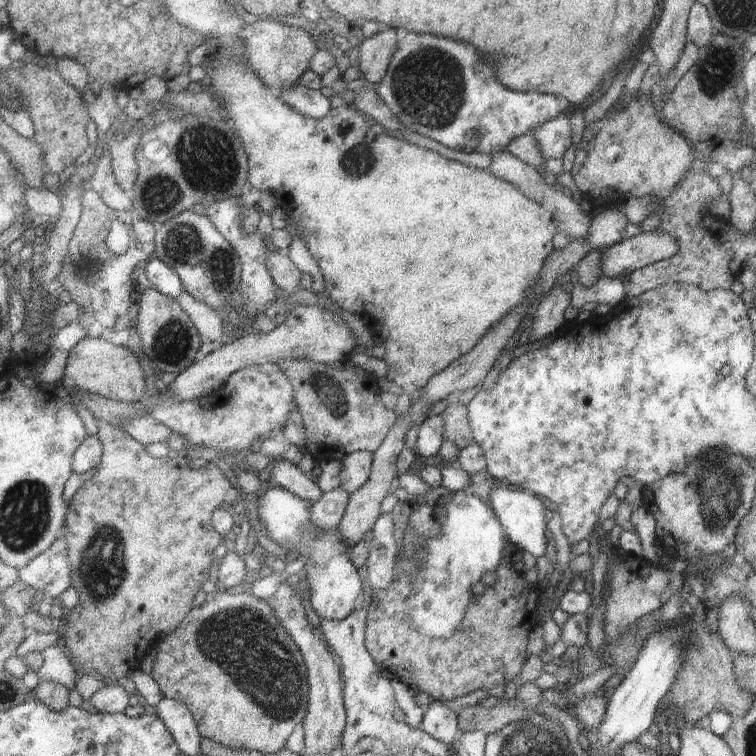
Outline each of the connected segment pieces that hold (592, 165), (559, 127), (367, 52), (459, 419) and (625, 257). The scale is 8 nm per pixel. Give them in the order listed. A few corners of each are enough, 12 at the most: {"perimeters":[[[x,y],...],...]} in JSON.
{"perimeters":[[[647,95],[586,126],[579,194],[662,199],[696,158]],[[561,113],[534,134],[546,160],[562,159],[573,142]],[[391,28],[365,38],[358,62],[367,81],[385,78],[397,45]],[[452,399],[441,413],[444,438],[475,444],[467,407]],[[640,232],[604,251],[602,274],[624,279],[672,257],[679,242]]]}

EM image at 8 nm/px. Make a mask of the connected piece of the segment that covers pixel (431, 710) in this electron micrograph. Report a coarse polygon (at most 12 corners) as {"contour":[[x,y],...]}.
{"contour":[[446,701],[425,708],[420,729],[445,744],[463,735]]}

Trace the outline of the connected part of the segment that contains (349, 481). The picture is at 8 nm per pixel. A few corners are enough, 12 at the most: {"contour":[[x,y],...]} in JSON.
{"contour":[[355,451],[341,462],[341,485],[351,494],[372,475],[374,453]]}

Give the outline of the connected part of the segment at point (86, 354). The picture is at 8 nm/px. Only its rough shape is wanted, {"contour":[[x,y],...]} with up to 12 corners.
{"contour":[[85,336],[62,386],[124,403],[149,396],[136,355]]}

